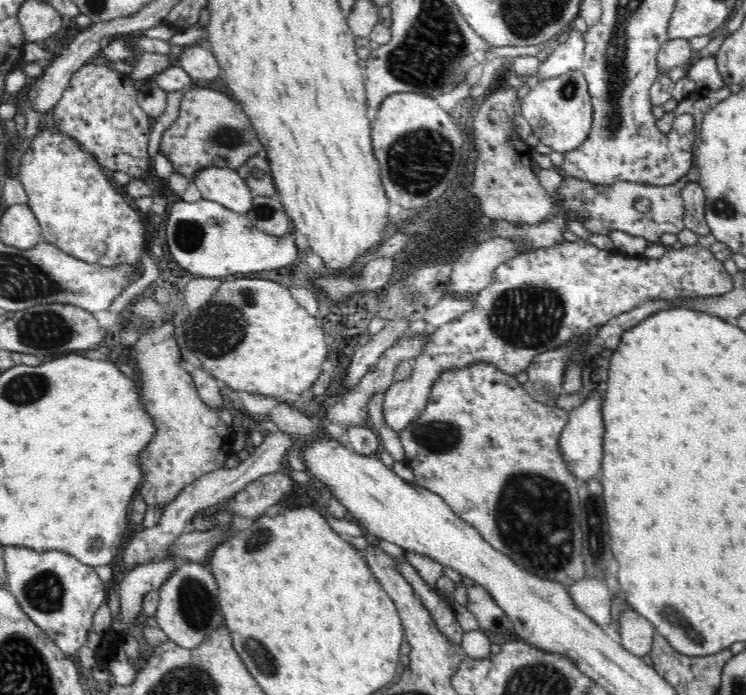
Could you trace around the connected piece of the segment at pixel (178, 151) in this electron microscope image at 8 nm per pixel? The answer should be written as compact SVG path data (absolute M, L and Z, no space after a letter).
M188 88L180 100L179 114L161 137L158 152L163 152L179 172L192 180L204 167L222 167L237 170L252 156L263 150L248 115L240 104L214 89Z

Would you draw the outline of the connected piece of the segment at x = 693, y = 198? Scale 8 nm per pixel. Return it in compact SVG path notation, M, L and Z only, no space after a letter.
M689 182L681 190L684 199L684 224L686 228L695 232L696 235L705 235L709 230L708 223L704 216L706 199L704 189L698 183Z

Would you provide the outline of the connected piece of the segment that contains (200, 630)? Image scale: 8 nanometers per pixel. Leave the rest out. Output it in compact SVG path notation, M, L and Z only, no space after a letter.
M181 561L170 578L158 588L159 603L155 619L170 641L186 650L194 650L206 638L206 634L225 626L220 601L218 583L209 568L192 561Z

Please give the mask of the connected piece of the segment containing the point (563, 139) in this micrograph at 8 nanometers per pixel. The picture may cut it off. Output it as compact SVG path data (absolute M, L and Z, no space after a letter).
M580 70L550 78L535 78L528 92L521 91L520 104L520 113L529 122L533 133L554 152L566 154L576 150L590 134L593 106L587 80Z

